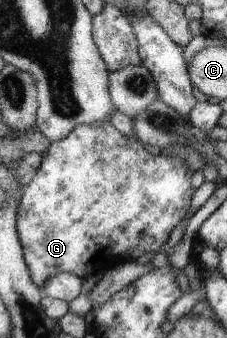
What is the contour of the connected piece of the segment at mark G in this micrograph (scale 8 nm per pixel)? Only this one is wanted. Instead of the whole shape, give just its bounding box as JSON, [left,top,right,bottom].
[17,121,195,290]

